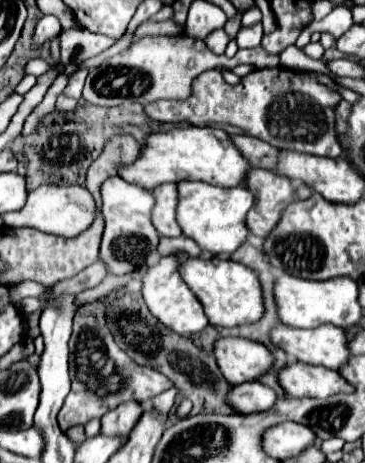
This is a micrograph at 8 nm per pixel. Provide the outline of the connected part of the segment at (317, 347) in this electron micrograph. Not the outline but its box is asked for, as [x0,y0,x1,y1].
[271,325,349,371]

